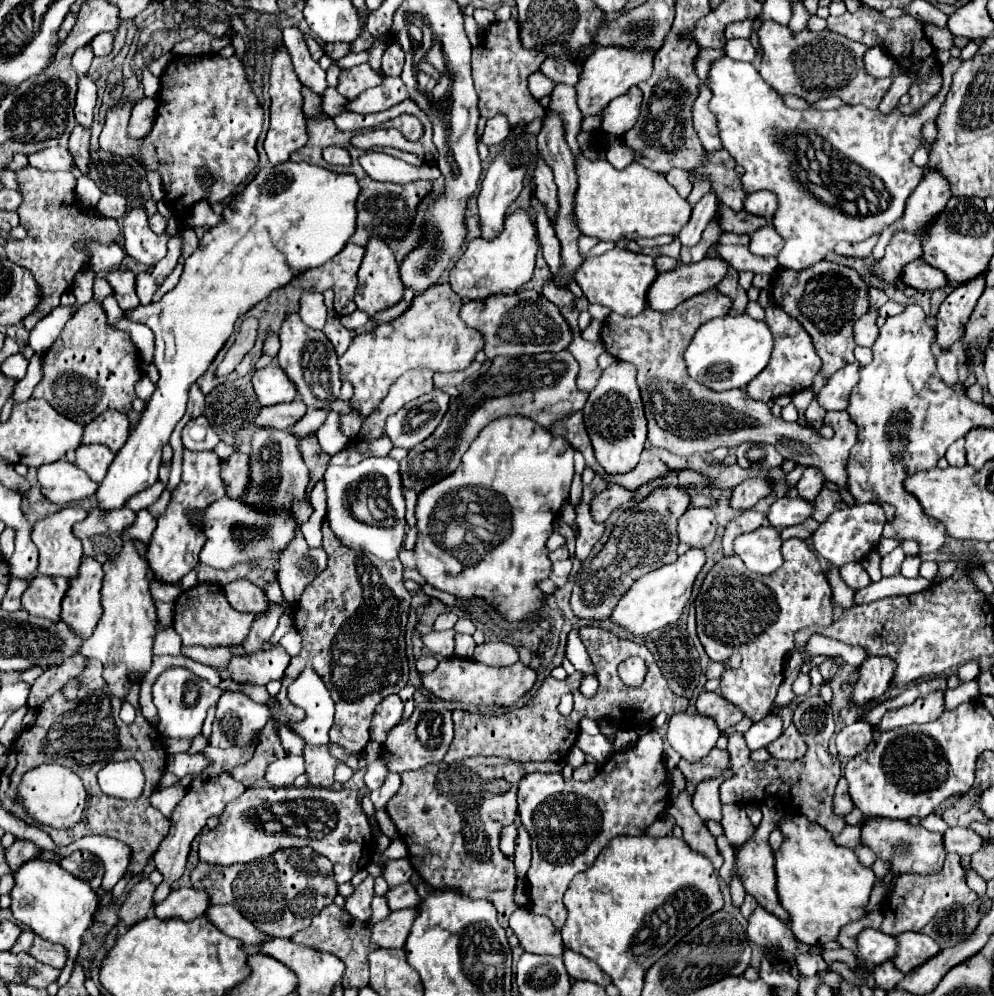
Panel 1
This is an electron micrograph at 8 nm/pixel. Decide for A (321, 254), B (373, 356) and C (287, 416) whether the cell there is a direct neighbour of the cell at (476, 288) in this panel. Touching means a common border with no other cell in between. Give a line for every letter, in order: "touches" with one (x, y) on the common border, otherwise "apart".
A: apart
B: touches (455, 291)
C: apart

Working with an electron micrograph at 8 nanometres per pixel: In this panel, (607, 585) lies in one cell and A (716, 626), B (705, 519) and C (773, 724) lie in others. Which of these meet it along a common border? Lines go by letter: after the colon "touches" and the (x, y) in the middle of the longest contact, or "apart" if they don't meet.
A: apart
B: touches (677, 524)
C: apart

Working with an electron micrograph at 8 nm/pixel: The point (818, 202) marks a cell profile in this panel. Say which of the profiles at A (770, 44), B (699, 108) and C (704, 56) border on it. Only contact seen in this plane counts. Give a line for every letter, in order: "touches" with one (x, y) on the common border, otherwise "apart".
A: touches (767, 82)
B: touches (712, 114)
C: touches (710, 64)

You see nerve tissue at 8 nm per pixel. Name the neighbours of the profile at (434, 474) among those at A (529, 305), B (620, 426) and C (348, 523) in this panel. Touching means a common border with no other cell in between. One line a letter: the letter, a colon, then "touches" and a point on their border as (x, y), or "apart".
A: touches (528, 354)
B: touches (584, 401)
C: touches (400, 477)

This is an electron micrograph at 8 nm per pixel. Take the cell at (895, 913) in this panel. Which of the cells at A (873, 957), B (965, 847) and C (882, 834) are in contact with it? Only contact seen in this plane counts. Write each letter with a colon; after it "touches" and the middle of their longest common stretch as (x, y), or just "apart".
A: touches (885, 933)
B: touches (954, 852)
C: touches (926, 873)

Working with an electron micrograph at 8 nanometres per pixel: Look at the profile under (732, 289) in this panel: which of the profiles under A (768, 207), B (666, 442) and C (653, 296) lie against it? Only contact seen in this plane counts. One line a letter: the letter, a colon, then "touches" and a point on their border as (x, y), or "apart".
A: apart
B: touches (727, 297)
C: touches (722, 277)

